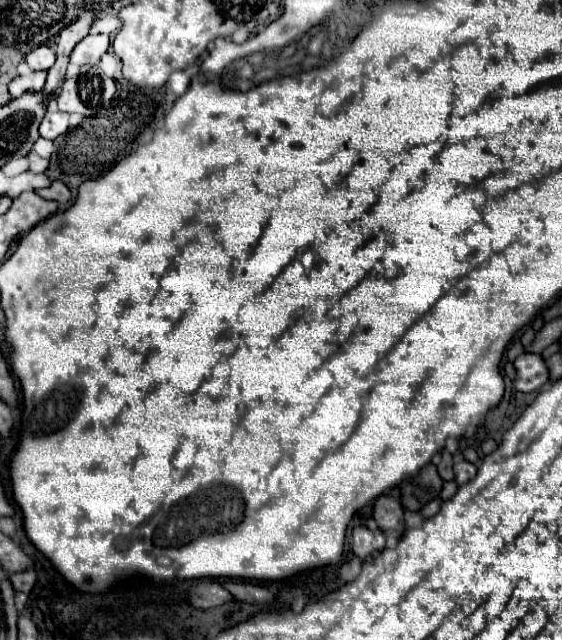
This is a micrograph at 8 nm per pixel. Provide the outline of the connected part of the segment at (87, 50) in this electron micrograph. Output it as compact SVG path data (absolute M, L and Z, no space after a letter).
M90 34L82 42L76 44L76 48L70 54L70 64L82 66L82 64L94 64L98 58L108 50L108 36L106 34Z

